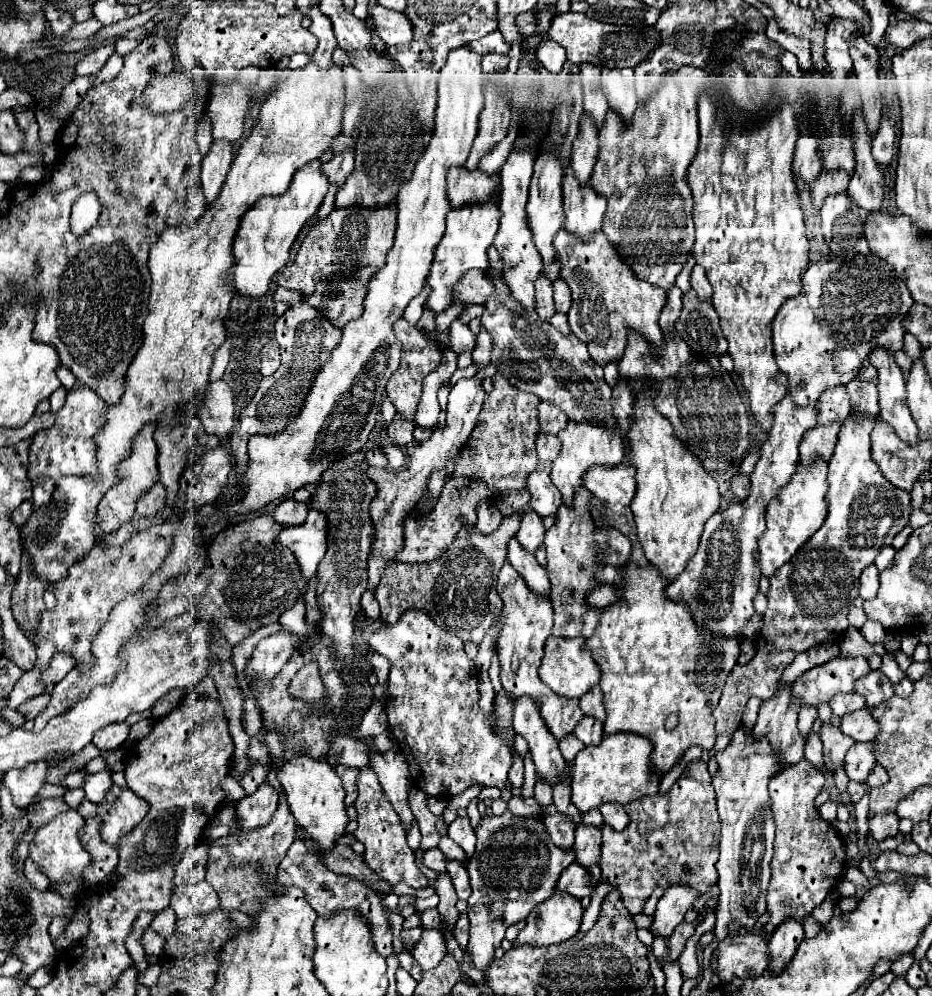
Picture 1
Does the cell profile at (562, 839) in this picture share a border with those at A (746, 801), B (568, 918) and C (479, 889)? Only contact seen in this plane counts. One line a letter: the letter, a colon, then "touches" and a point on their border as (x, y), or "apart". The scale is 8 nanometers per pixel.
A: apart
B: apart
C: touches (551, 838)

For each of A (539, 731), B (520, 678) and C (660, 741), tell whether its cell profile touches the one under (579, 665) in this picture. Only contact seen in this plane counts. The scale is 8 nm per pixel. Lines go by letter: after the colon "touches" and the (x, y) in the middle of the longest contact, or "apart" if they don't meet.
A: apart
B: touches (544, 682)
C: touches (596, 664)

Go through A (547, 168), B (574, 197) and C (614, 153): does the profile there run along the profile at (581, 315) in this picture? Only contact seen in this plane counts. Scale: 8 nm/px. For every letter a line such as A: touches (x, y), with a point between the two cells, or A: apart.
A: touches (555, 245)
B: touches (577, 237)
C: touches (629, 266)

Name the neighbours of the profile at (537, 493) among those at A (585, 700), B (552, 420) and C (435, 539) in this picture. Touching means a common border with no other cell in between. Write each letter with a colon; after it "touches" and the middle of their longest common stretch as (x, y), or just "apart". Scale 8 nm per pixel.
A: apart
B: apart
C: touches (531, 473)

